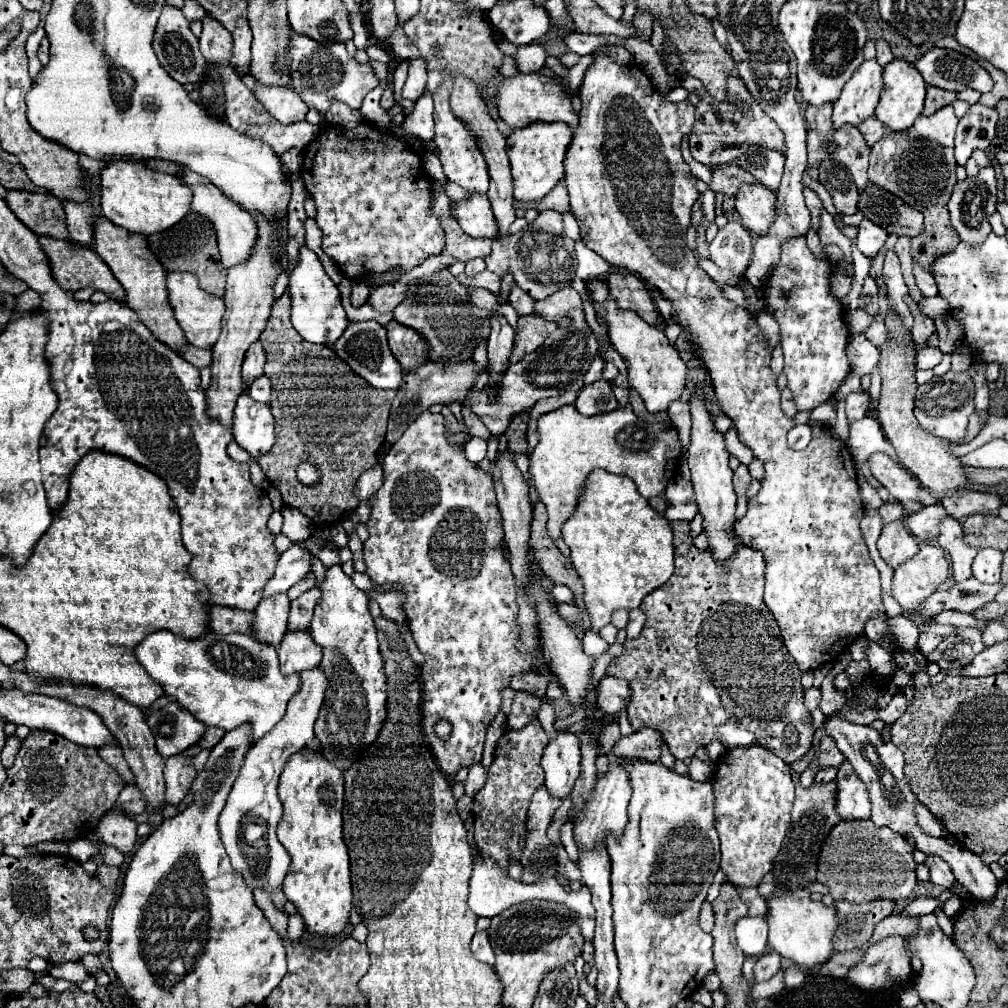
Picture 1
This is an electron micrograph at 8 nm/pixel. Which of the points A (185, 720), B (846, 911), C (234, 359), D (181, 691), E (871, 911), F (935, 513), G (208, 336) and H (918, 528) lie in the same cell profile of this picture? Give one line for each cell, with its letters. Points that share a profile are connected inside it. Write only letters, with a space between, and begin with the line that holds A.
A
B E
C
D
F H
G

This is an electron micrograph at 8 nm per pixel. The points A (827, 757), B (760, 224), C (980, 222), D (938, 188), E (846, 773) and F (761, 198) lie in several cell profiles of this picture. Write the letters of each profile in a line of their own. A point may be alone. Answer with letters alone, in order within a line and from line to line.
A
B F
C
D
E

